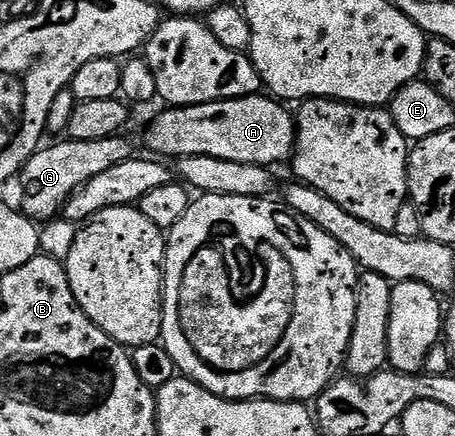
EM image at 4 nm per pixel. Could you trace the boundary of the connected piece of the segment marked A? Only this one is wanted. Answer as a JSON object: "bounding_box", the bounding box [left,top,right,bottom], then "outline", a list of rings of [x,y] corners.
{"bounding_box":[145,94,297,166],"outline":[[[258,94],[255,96],[244,96],[234,100],[216,100],[199,106],[187,106],[186,108],[166,107],[162,116],[153,120],[145,140],[149,148],[161,158],[173,156],[194,156],[195,154],[207,154],[211,158],[227,158],[227,162],[247,162],[248,164],[263,164],[274,166],[280,160],[288,161],[295,150],[295,139],[297,129],[295,127],[295,116],[292,111],[288,112],[282,101],[269,94]]]}

